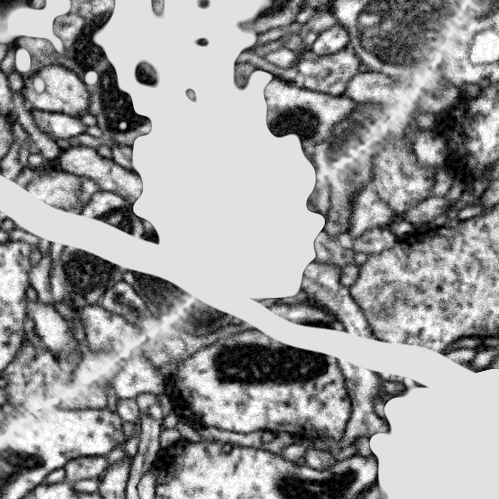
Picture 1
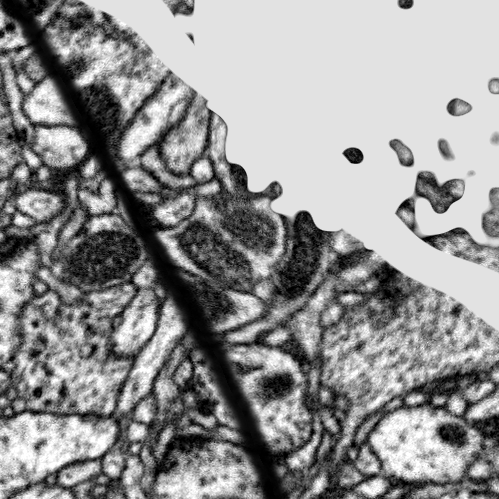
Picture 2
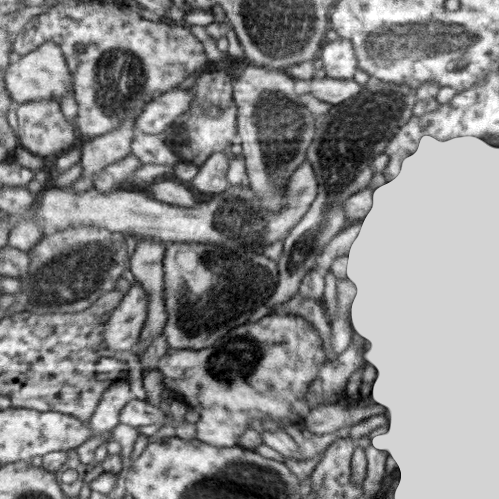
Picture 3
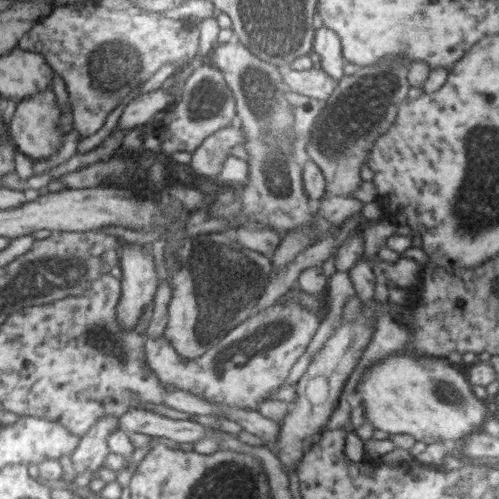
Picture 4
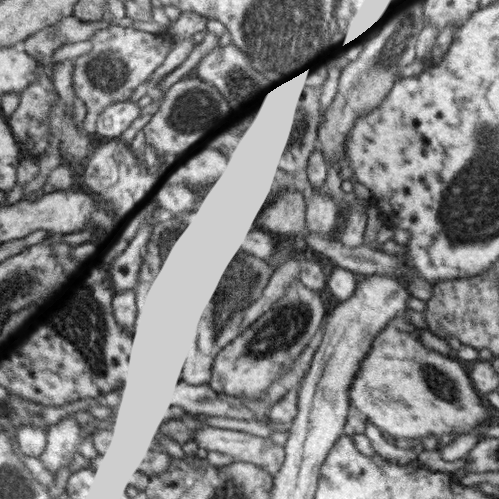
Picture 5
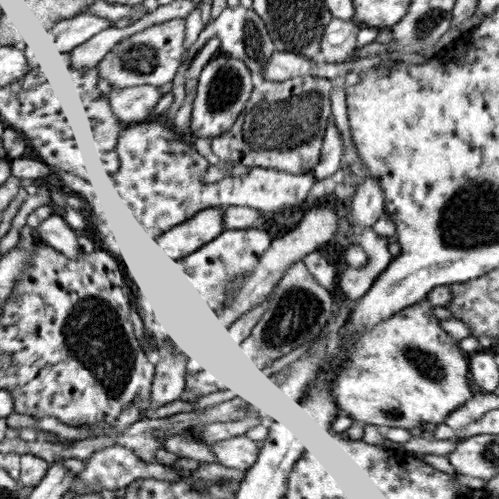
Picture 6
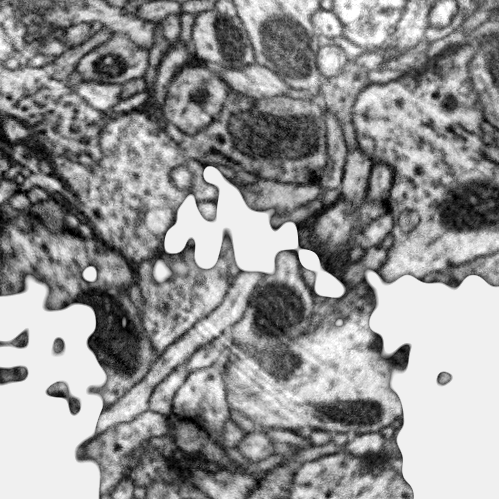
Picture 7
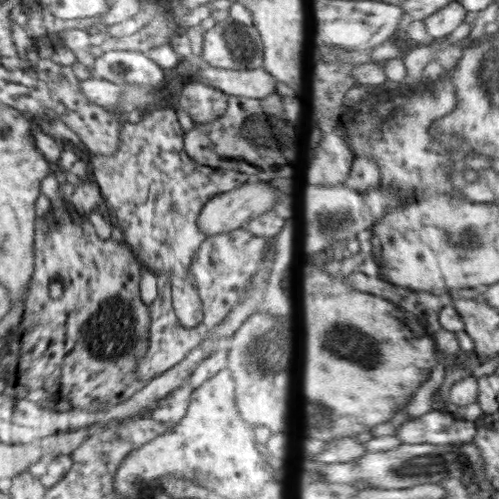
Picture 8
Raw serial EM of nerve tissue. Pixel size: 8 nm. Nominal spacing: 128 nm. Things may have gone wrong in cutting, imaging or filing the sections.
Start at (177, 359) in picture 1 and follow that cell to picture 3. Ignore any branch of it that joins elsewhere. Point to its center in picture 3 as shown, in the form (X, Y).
(356, 130)

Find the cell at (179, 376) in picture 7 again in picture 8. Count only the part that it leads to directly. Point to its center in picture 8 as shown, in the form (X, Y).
(173, 409)

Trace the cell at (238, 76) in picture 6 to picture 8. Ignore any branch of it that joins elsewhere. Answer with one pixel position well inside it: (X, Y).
(205, 104)

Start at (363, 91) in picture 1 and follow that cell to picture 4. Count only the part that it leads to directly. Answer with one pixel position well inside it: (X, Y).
(317, 85)

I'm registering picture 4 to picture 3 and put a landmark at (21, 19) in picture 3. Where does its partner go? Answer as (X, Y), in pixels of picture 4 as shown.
(17, 20)

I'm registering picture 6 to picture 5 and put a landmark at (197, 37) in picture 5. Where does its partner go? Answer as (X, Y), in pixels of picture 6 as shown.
(226, 8)

